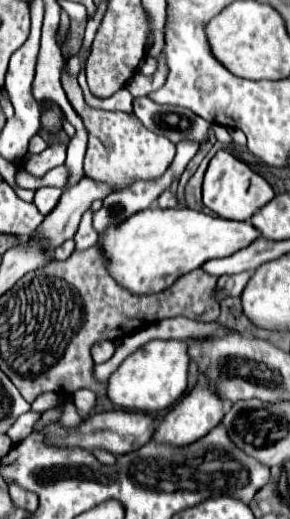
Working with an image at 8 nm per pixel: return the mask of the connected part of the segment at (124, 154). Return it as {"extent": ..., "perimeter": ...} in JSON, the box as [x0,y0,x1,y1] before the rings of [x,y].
{"extent":[55,30,175,190],"perimeter":[[[59,30],[55,32],[55,40],[61,48],[63,54],[63,70],[61,70],[61,84],[63,90],[73,106],[73,110],[81,116],[83,126],[87,130],[87,154],[85,154],[85,176],[93,178],[93,180],[101,180],[111,184],[115,190],[129,186],[131,182],[137,180],[151,180],[151,178],[159,178],[169,164],[175,158],[175,144],[151,130],[147,130],[139,118],[125,114],[125,112],[105,112],[105,110],[95,110],[91,106],[87,106],[83,92],[77,84],[77,78],[71,76],[67,72],[67,60],[69,60],[69,50],[65,46],[69,36],[69,30],[61,36]]]}

